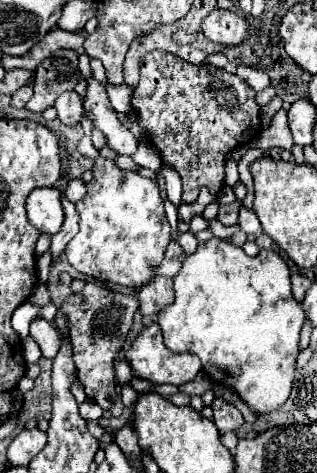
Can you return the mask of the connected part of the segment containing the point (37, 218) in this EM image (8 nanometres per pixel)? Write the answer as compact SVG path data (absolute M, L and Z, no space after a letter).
M36 188L26 198L28 220L44 234L56 234L64 220L64 210L60 204L58 188Z

